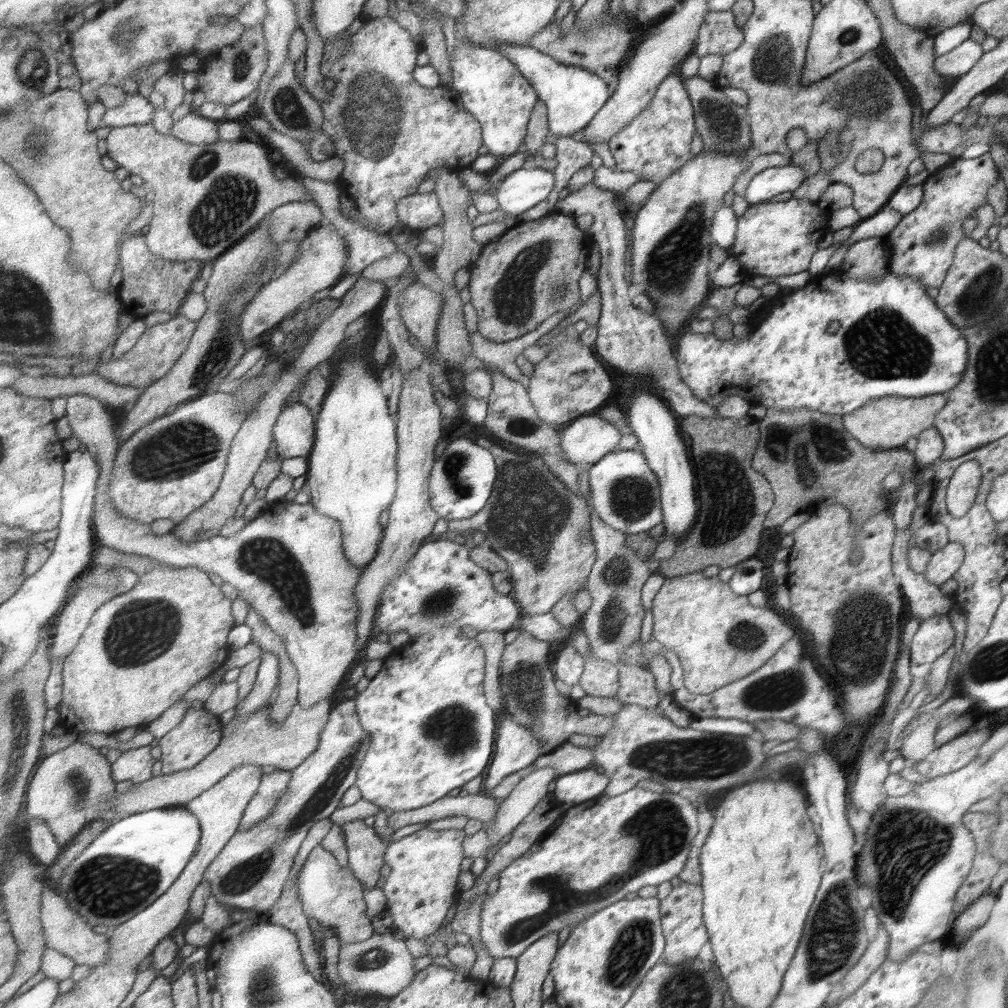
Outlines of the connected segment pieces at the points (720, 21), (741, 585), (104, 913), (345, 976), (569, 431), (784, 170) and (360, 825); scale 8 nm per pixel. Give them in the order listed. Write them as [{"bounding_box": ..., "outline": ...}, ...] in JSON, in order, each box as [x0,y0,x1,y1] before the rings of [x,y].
[{"bounding_box":[693,10,743,58],"outline":[[[731,10],[709,12],[699,26],[693,54],[703,58],[707,54],[729,54],[743,42],[743,30],[737,26]]]},{"bounding_box":[727,558,765,596],"outline":[[[747,558],[743,562],[739,562],[737,566],[733,566],[733,576],[727,582],[731,592],[737,596],[749,596],[751,592],[761,588],[761,578],[765,576],[763,572],[763,562],[757,558]]]},{"bounding_box":[57,806,203,930],"outline":[[[183,806],[147,810],[101,832],[69,868],[63,868],[65,874],[57,892],[69,900],[69,908],[77,908],[85,922],[115,930],[165,896],[183,876],[201,844],[203,824],[191,810]]]},{"bounding_box":[339,932,417,998],"outline":[[[393,932],[389,934],[375,934],[371,940],[365,942],[353,942],[343,944],[341,956],[339,956],[339,976],[347,986],[347,992],[353,994],[379,994],[395,998],[403,990],[407,990],[415,978],[417,972],[413,970],[413,954],[409,952],[405,940],[397,940]]]},{"bounding_box":[561,414,619,466],"outline":[[[599,414],[581,416],[579,420],[571,422],[561,434],[561,446],[575,466],[597,464],[607,454],[619,450],[619,442],[619,428]]]},{"bounding_box":[745,166,805,206],"outline":[[[781,166],[781,168],[765,168],[755,174],[745,188],[745,202],[749,206],[771,200],[781,192],[793,192],[805,180],[805,172],[799,166]]]},{"bounding_box":[343,820,387,888],"outline":[[[365,820],[345,824],[343,836],[355,876],[363,880],[365,888],[375,888],[375,884],[379,884],[383,864],[387,864],[387,840],[379,836],[377,826],[371,826]]]}]

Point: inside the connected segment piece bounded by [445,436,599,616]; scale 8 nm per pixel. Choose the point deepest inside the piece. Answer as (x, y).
(547, 538)

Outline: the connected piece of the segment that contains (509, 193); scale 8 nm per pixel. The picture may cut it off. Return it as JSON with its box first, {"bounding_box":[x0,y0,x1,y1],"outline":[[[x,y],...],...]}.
{"bounding_box":[495,166,557,218],"outline":[[[523,166],[507,176],[501,188],[495,190],[505,214],[515,218],[527,218],[533,208],[545,202],[557,184],[557,174],[537,166]]]}

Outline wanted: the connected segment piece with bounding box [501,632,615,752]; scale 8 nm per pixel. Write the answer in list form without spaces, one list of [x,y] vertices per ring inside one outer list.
[[[521,632],[521,638],[517,642],[511,642],[505,650],[503,664],[501,664],[501,682],[503,682],[503,692],[505,692],[505,710],[523,726],[531,726],[537,738],[549,740],[549,750],[553,752],[557,746],[567,744],[567,740],[573,734],[583,734],[583,736],[601,736],[613,730],[615,726],[615,716],[595,716],[593,718],[581,718],[579,710],[581,706],[577,700],[563,698],[555,686],[557,674],[555,670],[549,668],[549,650],[551,646],[545,640],[537,640],[535,636]]]

